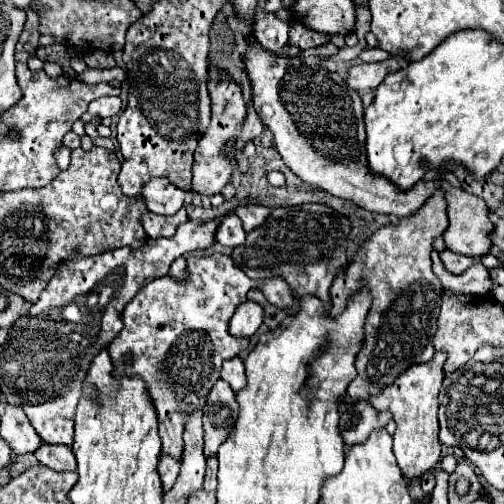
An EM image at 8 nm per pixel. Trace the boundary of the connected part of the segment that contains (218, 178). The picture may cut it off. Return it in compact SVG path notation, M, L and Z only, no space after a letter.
M209 65L209 95L211 95L211 127L205 131L199 147L195 151L193 163L193 191L197 193L221 193L221 189L231 181L233 161L225 155L227 143L239 133L245 117L247 117L247 99L243 97L241 85L217 65Z

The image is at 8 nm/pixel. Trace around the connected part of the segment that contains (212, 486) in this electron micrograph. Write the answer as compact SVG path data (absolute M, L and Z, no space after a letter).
M209 457L207 459L207 475L205 475L205 485L203 485L207 491L215 491L217 489L217 457Z

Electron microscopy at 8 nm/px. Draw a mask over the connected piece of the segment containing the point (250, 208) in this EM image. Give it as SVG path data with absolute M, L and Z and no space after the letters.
M241 203L241 205L237 205L235 213L243 221L245 231L253 231L255 227L259 227L265 221L265 217L271 213L271 209L261 203Z

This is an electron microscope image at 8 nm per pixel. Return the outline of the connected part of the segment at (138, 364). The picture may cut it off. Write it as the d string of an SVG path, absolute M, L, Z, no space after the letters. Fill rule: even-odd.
M213 253L207 257L189 257L187 277L183 281L177 281L171 275L151 281L135 295L135 299L125 307L121 315L123 331L119 331L119 335L107 347L113 361L113 377L115 381L119 381L121 377L141 377L145 381L159 419L159 437L163 443L161 453L175 457L175 461L179 461L183 453L183 423L187 421L187 415L195 411L195 407L203 409L213 383L219 381L221 363L225 359L239 357L239 353L249 347L249 339L237 339L229 333L229 319L237 305L247 301L247 293L253 287L255 281L249 279L229 255ZM127 353L133 355L133 361L129 365L123 361Z

